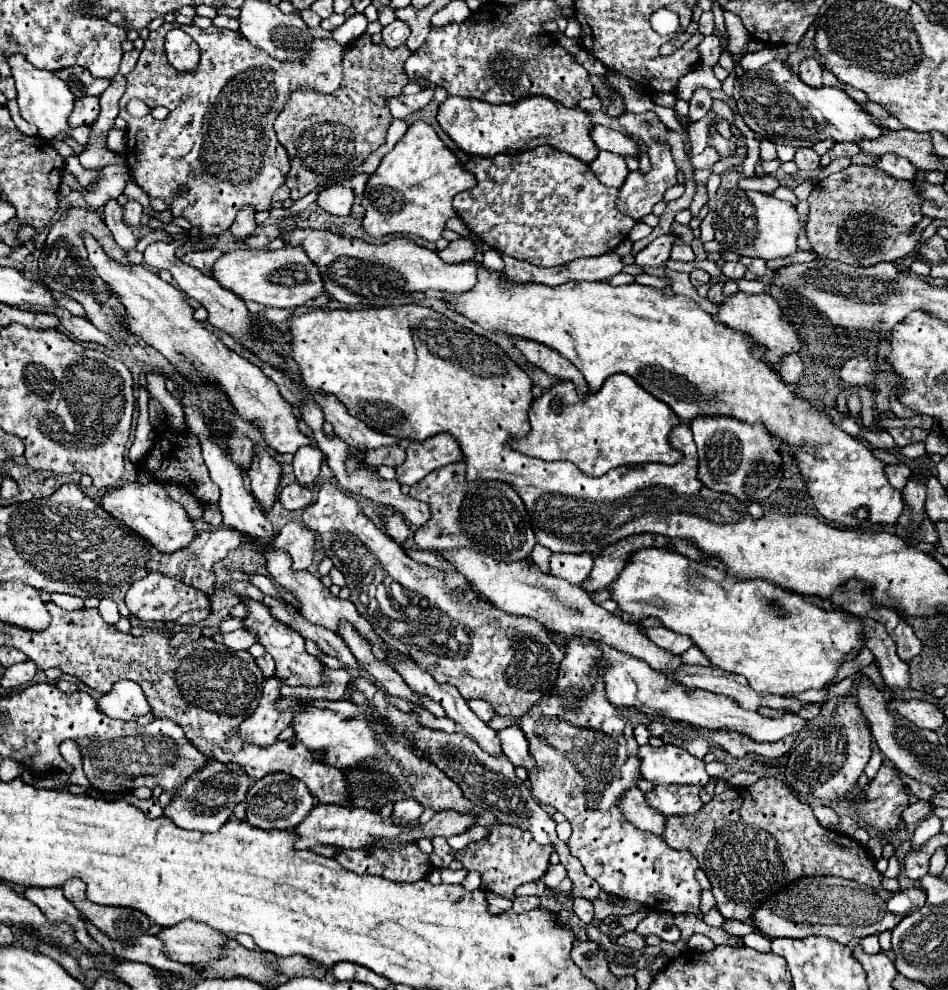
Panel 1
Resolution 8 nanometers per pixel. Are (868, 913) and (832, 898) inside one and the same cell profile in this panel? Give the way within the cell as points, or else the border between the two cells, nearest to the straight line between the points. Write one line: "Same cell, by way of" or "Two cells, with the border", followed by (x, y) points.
Same cell, by way of (845, 921)

